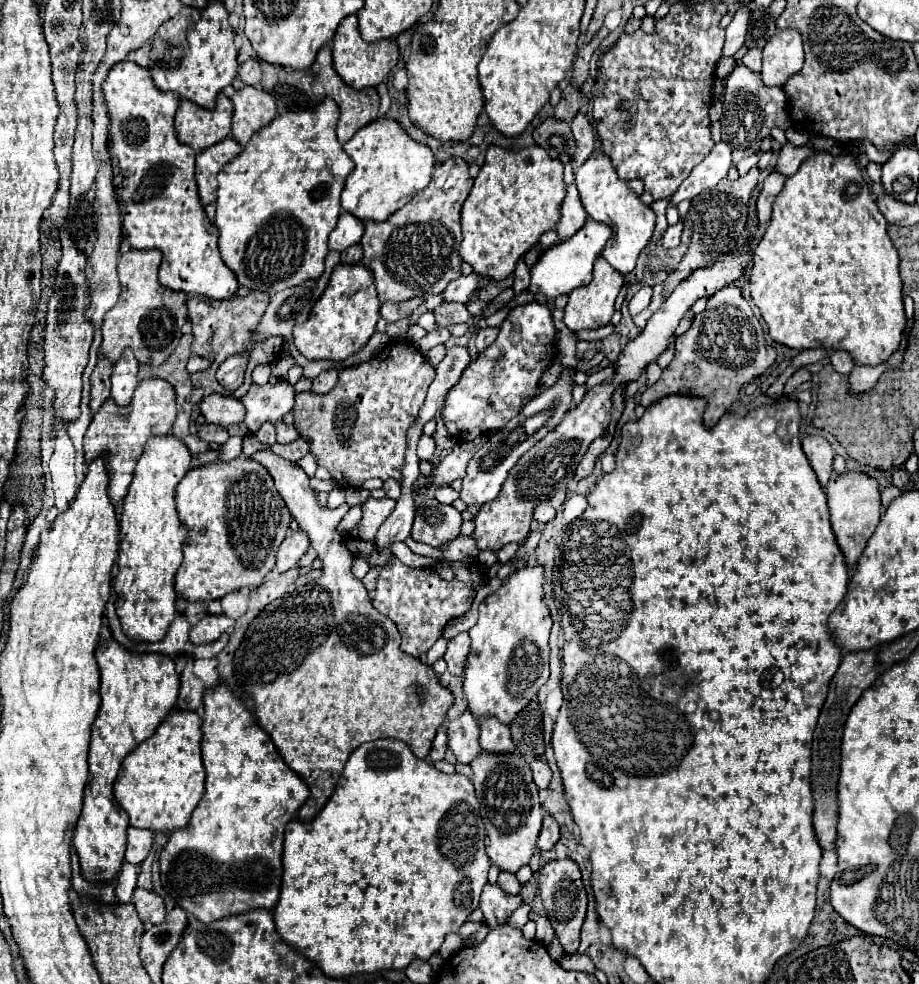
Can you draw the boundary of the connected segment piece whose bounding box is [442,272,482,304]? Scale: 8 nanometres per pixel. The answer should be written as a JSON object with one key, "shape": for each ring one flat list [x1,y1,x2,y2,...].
{"shape":[[476,272,470,274,470,276,460,276,458,280,452,280,452,284,448,284,442,292,442,302,462,302,462,304,466,304,480,280,482,280,482,276,476,274]]}

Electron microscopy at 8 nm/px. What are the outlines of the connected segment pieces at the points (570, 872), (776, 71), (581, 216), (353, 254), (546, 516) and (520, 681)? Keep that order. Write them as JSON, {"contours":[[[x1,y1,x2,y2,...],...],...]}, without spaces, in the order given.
{"contours":[[[570,858,566,860,552,860,548,862,540,872,538,872,538,884,540,884,540,894,544,908,548,912,548,920,556,932,556,936,562,942,564,954,572,956,578,950,580,944,580,928,586,916,586,890,580,878,578,864]],[[778,30,764,46,762,82,766,86,784,86,804,64,802,38,796,30]],[[574,184,568,186,568,194,564,198,564,204,562,204,562,218,556,226,556,232,558,232,558,238,560,240,566,240,570,236,574,236,586,222,588,214,580,202,580,196,578,196,578,190]],[[360,244,350,246,350,248,342,250,340,256,342,256,342,264,360,264,360,260,362,260,362,248,360,248]],[[540,502,540,504,536,504,536,508,534,508,534,520,538,520,540,524,550,522,550,520,554,518,554,514,556,514,556,510,552,508,550,502]],[[532,566,522,568,510,578,506,578,500,590,496,590,480,602,478,622,470,628,472,644,462,674,468,708,474,712,476,720,496,716,502,724,510,724,520,714,520,710,524,710,536,698,540,686,548,680,548,636,552,628,552,618,546,604,542,602,542,596,542,566]]]}

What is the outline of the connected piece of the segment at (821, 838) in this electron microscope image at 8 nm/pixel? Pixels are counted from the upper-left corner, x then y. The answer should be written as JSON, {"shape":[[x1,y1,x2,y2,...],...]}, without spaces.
{"shape":[[850,652,842,658,840,668,836,676,832,678,828,698,824,702,824,708,820,712,816,730,814,730,814,742,812,742,812,796,814,796,814,832,818,838,818,844,822,850,834,850,836,842,836,820,838,820,838,804,836,804,836,784,840,776,840,740,842,740,842,728,846,724,846,718,852,710,852,706,858,702,862,692,876,680,880,674,880,668,876,664,876,652]]}

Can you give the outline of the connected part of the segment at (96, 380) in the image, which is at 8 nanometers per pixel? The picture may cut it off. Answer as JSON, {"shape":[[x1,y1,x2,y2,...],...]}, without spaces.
{"shape":[[100,358,94,372,92,372,92,388,90,388,90,412,92,416,98,412,98,408,110,398,110,374,112,364,106,358]]}

